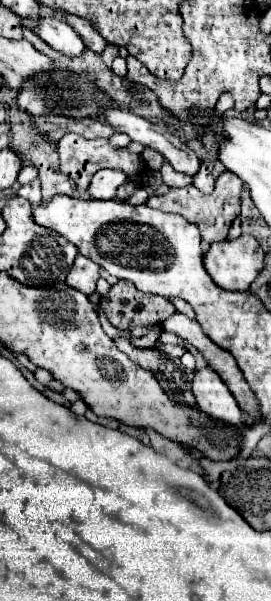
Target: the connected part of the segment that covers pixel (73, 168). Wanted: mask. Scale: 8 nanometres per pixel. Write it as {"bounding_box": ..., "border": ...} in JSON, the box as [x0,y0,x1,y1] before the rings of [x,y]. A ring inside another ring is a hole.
{"bounding_box":[58,135,148,191],"border":[[[64,135],[58,143],[58,155],[60,155],[60,171],[74,179],[78,191],[86,191],[90,185],[90,179],[94,177],[96,171],[100,169],[122,169],[126,173],[126,181],[134,185],[142,185],[148,175],[148,167],[142,161],[138,153],[130,153],[128,149],[120,149],[110,145],[108,139],[84,139],[82,135]]]}

